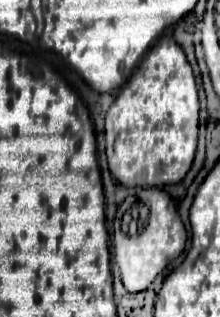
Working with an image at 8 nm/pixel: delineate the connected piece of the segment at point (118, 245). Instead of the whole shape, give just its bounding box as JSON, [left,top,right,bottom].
[114,188,186,294]

